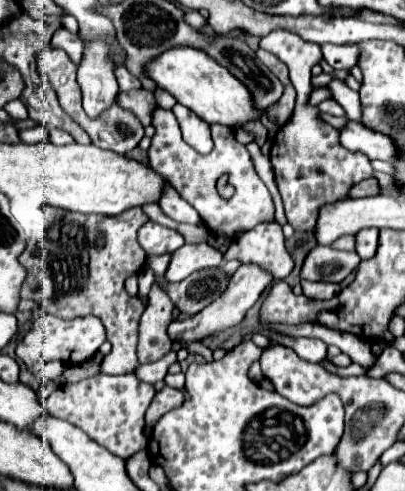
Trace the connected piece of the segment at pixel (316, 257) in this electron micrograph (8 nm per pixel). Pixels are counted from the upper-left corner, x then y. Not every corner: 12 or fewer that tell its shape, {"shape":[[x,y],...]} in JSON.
{"shape":[[317,245],[301,279],[341,283],[357,269],[355,251]]}

